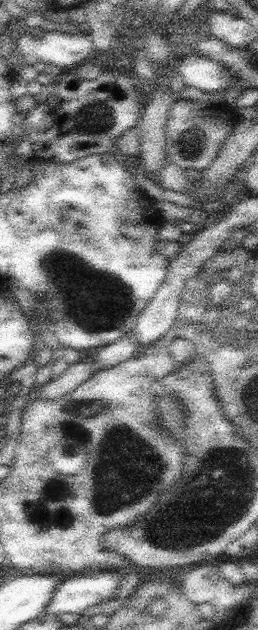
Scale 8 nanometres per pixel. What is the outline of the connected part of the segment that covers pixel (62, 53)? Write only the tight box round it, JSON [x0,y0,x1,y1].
[16,31,94,71]

